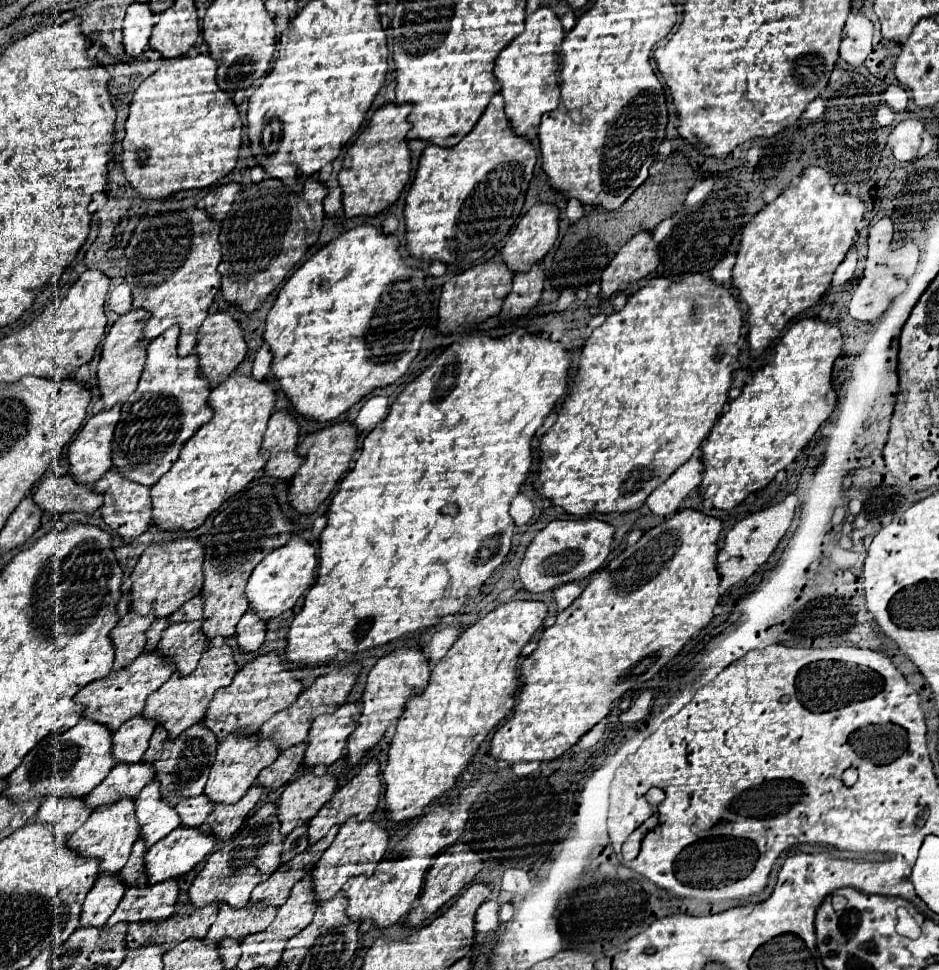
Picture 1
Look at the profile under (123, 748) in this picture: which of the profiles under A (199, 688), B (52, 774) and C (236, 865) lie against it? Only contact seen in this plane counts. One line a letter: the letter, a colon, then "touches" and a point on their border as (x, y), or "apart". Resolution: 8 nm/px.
A: touches (148, 720)
B: touches (111, 749)
C: apart

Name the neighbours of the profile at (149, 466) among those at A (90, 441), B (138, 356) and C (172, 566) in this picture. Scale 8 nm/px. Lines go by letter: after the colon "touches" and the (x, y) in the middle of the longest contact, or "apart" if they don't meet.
A: touches (112, 437)
B: touches (140, 375)
C: apart

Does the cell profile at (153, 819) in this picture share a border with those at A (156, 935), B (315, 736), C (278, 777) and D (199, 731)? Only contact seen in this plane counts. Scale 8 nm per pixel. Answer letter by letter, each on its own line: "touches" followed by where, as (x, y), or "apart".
A: apart
B: apart
C: apart
D: touches (161, 794)

